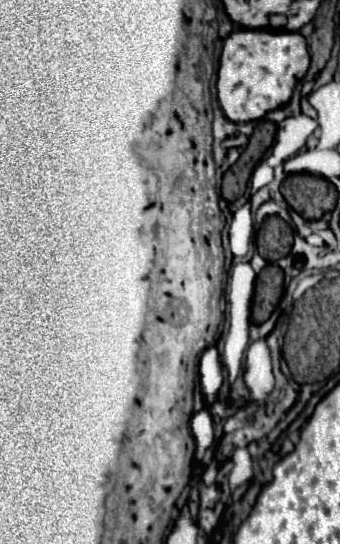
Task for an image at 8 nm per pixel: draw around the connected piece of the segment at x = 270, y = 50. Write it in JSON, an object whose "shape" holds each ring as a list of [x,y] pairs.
{"shape":[[[236,30],[226,38],[218,68],[218,102],[230,122],[252,122],[290,102],[296,82],[306,74],[310,54],[298,32]]]}

